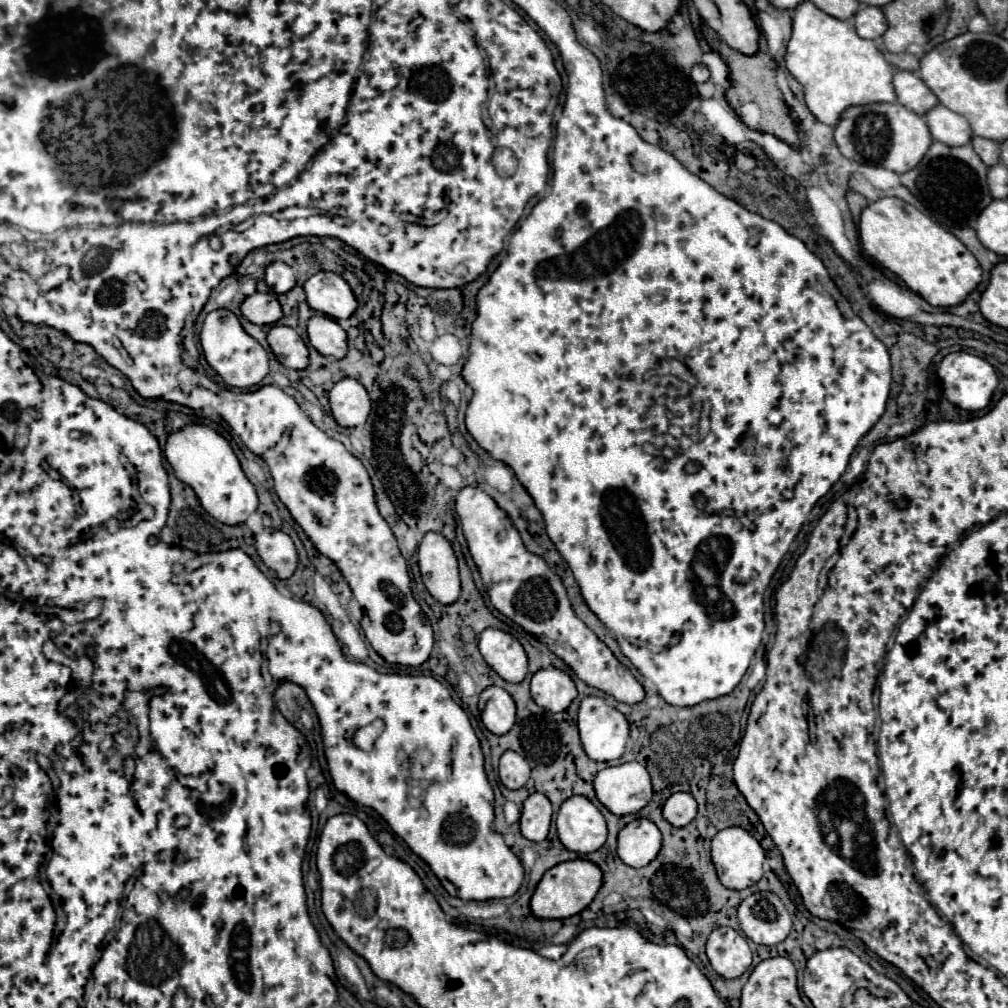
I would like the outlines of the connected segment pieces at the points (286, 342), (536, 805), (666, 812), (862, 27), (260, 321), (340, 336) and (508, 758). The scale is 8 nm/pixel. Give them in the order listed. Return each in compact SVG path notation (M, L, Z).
M272 327L268 333L268 343L276 355L276 359L290 369L306 369L308 367L308 347L302 337L292 327Z
M532 793L522 807L520 829L522 835L530 841L544 841L550 831L552 821L552 803L544 793Z
M690 793L670 795L668 801L664 803L664 809L662 809L664 819L674 827L688 825L696 817L696 813L698 813L698 805Z
M864 7L854 15L854 27L864 39L878 39L886 33L888 21L880 7Z
M254 293L242 303L242 315L256 325L272 325L282 317L282 307L274 293Z
M314 315L308 321L308 337L318 353L326 357L342 359L348 353L346 331L326 315Z
M506 751L500 757L498 775L500 775L500 781L508 789L520 789L526 785L528 777L530 777L530 765L516 751Z

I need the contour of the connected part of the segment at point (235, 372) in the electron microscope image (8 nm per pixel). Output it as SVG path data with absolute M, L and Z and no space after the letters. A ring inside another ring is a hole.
M216 309L206 315L200 333L200 345L208 365L232 387L248 389L258 385L268 375L268 353L266 349L250 337L240 325L238 317L230 309Z

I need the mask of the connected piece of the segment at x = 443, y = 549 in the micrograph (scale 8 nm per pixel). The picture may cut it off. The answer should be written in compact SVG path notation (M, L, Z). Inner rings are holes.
M426 533L418 547L418 565L422 581L430 595L448 605L460 597L458 559L450 541L440 533Z

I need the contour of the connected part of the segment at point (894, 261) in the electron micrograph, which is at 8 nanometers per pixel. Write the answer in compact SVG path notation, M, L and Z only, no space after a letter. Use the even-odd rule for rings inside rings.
M886 197L870 203L862 211L858 229L864 255L876 265L896 273L932 307L956 307L964 303L982 281L982 267L966 245L902 199Z

